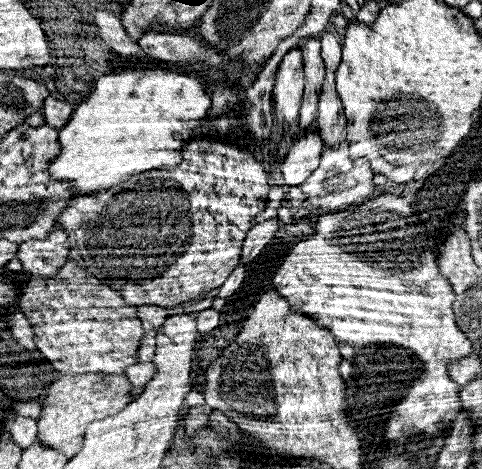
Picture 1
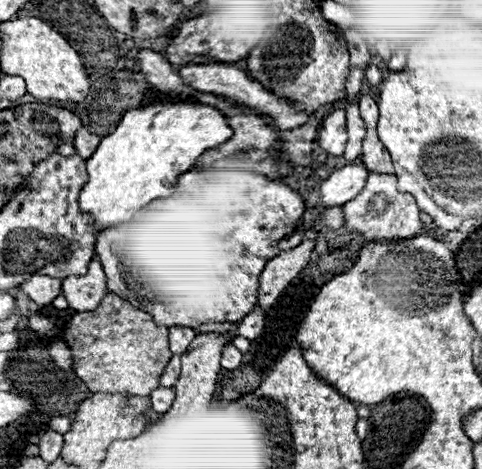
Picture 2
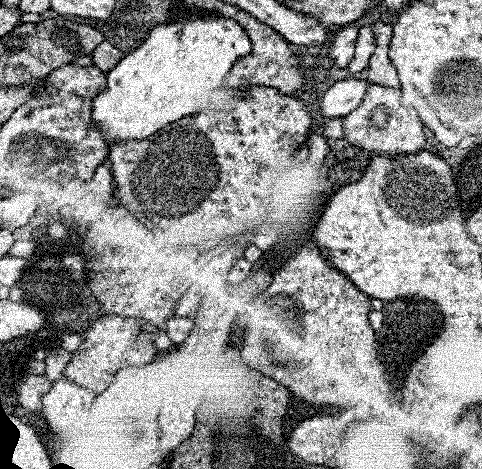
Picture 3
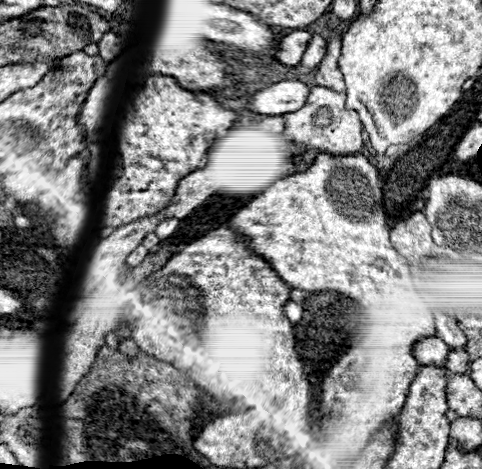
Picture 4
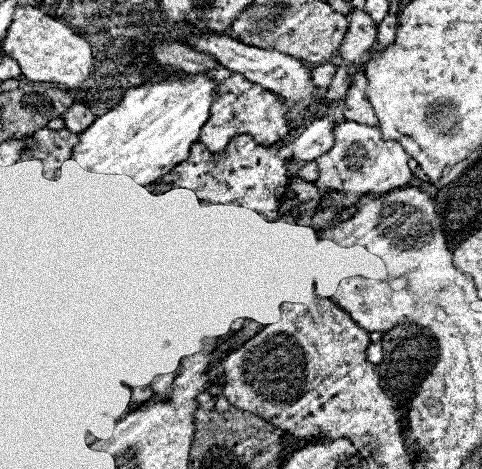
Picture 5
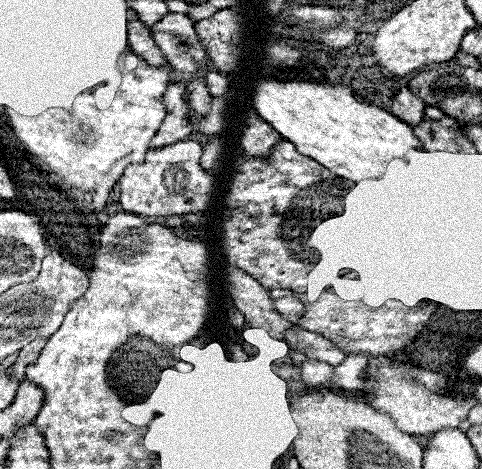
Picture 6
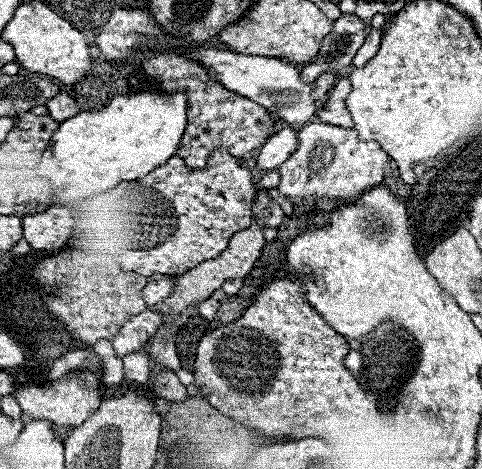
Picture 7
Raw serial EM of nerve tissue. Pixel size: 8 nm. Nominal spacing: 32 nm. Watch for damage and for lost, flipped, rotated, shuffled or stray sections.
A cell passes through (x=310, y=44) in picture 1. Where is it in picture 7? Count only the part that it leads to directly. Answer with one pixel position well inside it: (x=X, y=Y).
(x=326, y=83)

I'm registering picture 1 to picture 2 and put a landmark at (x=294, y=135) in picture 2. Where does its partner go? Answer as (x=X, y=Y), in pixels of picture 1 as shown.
(x=255, y=92)

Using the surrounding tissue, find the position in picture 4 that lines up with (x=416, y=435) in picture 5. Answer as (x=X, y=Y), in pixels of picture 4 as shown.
(x=327, y=407)

